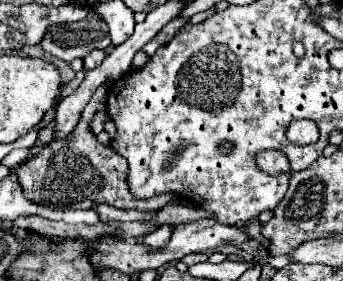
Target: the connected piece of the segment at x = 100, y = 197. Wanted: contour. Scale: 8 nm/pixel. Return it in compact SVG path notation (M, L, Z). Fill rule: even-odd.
M106 84L96 89L96 93L82 111L80 123L68 137L52 141L38 155L16 167L16 175L20 179L20 187L26 199L50 209L92 209L96 205L110 205L116 209L138 209L142 213L162 209L176 199L174 193L164 193L150 199L136 199L132 195L128 187L126 159L118 155L110 143L100 143L90 127L96 111L106 105L106 87L103 86Z

